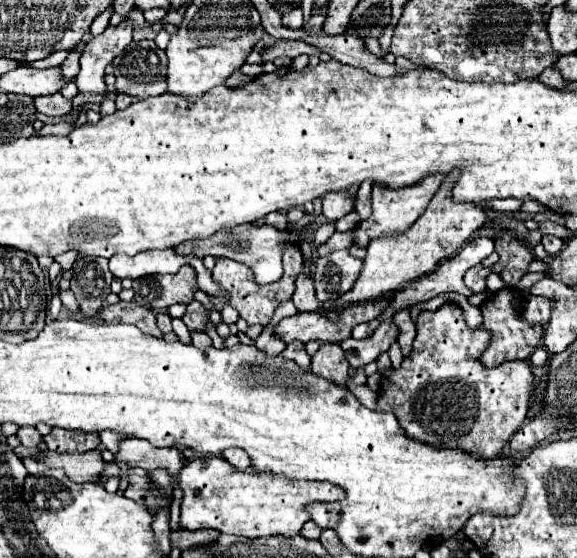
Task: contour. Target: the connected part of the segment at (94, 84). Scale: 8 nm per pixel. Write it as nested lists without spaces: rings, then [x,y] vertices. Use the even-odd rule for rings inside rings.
[[[129,17],[117,27],[107,27],[99,37],[93,37],[81,55],[81,71],[75,77],[75,85],[79,93],[101,95],[105,93],[107,85],[103,81],[103,71],[107,63],[111,63],[129,43],[131,43],[133,23]]]

